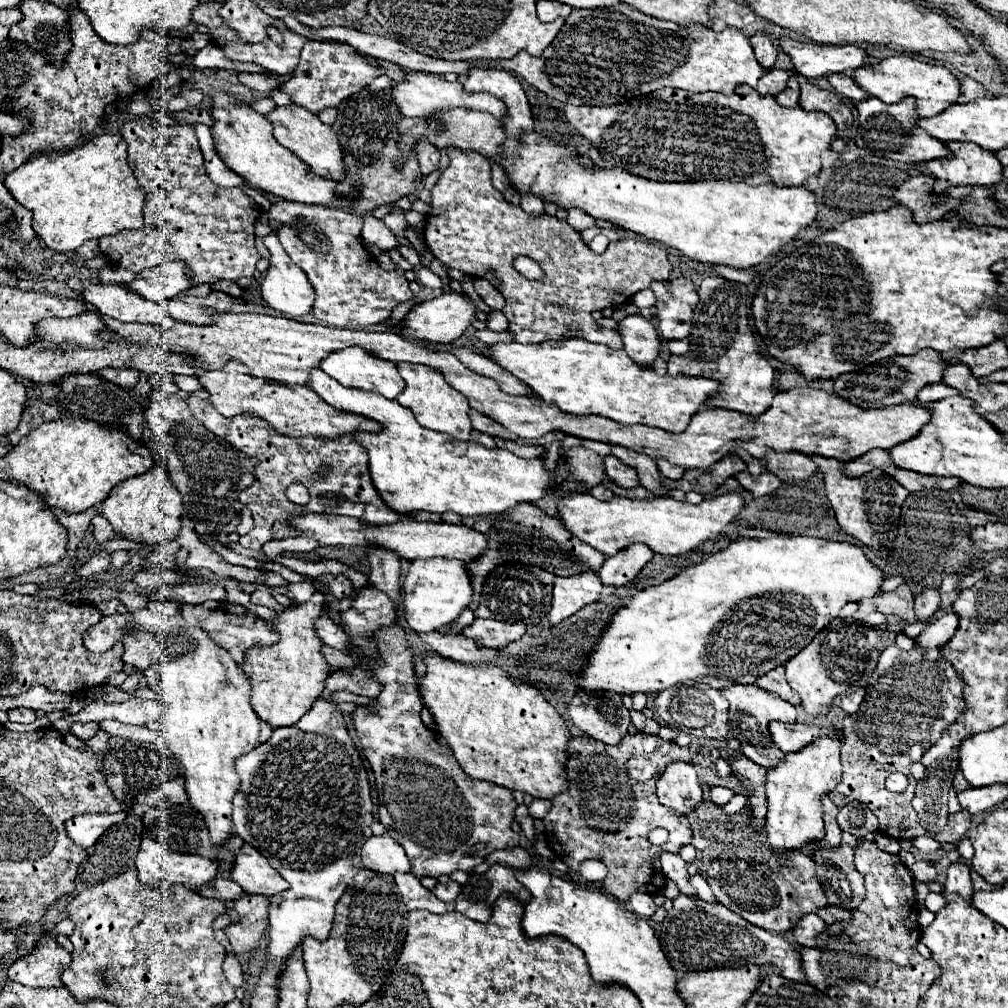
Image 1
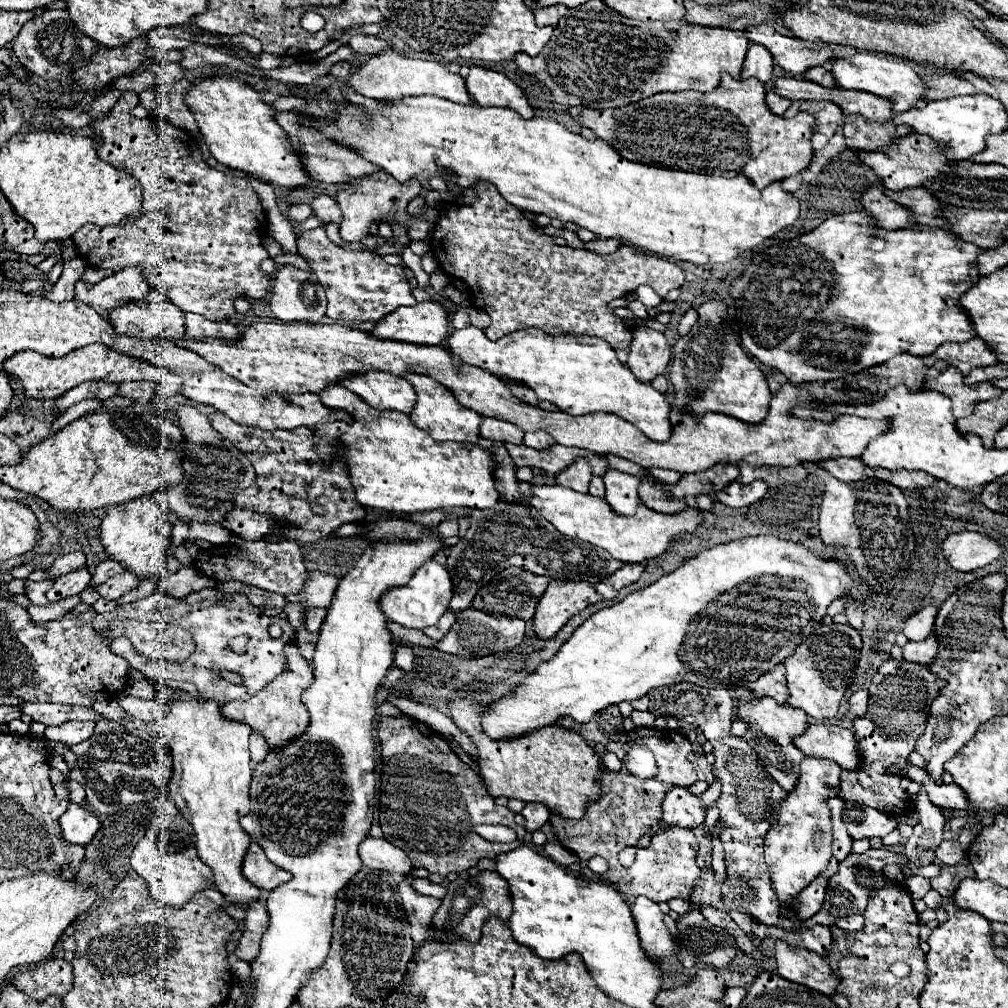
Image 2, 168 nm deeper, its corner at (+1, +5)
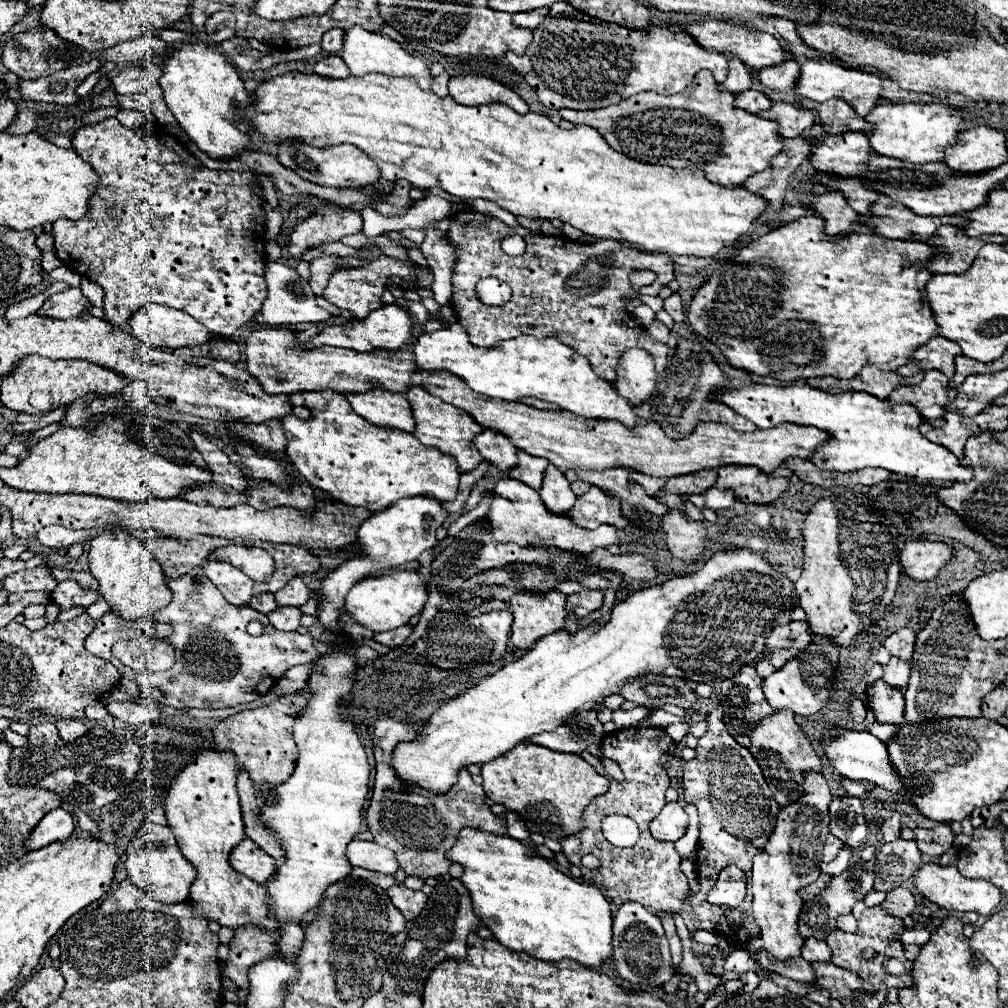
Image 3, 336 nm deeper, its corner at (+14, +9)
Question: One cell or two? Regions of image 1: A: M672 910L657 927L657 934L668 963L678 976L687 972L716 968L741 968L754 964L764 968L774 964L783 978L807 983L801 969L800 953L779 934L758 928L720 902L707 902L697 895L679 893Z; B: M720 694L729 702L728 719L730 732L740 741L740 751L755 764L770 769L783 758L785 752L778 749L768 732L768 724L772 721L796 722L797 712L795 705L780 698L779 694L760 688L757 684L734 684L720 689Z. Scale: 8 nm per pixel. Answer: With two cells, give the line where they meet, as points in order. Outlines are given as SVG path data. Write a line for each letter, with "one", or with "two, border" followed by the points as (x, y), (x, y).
A: one
B: one

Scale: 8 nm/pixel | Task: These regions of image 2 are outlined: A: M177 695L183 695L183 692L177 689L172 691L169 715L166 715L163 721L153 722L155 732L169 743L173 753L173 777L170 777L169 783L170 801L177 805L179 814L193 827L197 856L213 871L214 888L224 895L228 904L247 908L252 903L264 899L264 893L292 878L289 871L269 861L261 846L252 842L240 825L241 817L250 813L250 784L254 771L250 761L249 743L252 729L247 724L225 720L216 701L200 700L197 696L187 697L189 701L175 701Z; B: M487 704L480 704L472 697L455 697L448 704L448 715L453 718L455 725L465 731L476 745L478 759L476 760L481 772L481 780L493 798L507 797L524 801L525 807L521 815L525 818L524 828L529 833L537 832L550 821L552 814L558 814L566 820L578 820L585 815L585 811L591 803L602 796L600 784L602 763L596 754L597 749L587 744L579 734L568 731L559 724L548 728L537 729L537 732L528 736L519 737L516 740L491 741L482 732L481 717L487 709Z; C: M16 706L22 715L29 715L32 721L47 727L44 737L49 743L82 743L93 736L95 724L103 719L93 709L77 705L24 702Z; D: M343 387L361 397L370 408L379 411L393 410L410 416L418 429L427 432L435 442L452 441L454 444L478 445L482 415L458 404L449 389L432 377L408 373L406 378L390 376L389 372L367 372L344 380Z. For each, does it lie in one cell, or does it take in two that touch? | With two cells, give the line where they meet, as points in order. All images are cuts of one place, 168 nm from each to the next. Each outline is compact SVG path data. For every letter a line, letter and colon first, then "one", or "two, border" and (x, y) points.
A: two, border (252, 842), (241, 860), (241, 871), (263, 893)
B: two, border (526, 803), (529, 801), (541, 803), (551, 814)
C: two, border (96, 723), (91, 719), (70, 719), (47, 727)
D: two, border (406, 377), (406, 380), (416, 394), (411, 416)

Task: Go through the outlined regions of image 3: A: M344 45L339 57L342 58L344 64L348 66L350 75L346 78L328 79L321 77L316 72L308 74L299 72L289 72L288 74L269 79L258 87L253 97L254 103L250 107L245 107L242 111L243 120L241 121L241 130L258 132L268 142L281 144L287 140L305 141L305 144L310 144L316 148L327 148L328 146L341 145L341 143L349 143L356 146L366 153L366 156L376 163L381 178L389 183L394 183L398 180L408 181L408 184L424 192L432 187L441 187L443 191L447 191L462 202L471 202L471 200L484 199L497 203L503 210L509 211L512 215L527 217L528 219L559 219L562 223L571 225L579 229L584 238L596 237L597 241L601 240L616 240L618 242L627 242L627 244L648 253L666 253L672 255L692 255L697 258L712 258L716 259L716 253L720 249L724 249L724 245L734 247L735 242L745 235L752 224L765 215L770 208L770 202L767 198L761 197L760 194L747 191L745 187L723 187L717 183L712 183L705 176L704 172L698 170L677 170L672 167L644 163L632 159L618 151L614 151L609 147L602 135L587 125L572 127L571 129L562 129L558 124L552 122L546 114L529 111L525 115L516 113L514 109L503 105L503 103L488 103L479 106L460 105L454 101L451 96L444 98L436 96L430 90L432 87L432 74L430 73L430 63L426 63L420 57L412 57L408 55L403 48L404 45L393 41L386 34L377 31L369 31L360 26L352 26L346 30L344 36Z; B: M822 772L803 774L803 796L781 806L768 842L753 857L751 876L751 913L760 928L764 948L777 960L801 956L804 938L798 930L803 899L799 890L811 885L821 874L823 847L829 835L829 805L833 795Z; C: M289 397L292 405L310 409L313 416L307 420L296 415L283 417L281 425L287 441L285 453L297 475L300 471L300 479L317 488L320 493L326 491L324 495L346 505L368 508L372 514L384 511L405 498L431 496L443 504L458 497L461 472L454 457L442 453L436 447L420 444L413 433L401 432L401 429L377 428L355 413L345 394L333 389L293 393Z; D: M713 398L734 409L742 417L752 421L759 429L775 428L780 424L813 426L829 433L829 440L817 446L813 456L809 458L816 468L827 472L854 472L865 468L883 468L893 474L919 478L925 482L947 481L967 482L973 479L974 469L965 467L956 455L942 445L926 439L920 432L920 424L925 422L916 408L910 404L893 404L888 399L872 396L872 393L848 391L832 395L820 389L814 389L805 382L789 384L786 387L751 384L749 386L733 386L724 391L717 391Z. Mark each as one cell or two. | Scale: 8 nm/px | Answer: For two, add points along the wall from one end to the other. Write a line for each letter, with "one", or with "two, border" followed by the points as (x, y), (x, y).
A: two, border (350, 75), (377, 72), (393, 77), (410, 77), (419, 86), (429, 90)
B: one
C: one
D: one

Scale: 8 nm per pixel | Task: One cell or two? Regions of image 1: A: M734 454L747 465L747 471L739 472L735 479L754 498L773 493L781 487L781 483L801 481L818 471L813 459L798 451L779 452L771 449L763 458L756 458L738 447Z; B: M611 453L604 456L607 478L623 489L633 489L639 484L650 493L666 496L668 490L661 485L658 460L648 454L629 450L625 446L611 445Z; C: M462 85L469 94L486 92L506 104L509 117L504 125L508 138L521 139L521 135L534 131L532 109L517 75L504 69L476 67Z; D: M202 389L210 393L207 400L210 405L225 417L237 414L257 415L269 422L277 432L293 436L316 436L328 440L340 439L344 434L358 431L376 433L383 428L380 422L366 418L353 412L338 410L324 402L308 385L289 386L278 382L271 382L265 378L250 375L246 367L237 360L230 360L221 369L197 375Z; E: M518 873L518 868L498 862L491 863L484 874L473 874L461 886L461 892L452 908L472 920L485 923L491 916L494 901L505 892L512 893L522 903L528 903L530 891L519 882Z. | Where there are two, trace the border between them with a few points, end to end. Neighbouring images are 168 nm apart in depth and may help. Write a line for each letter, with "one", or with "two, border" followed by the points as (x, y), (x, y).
A: two, border (747, 471), (754, 475), (762, 471), (771, 471), (781, 482)
B: two, border (612, 455), (622, 462), (631, 465), (636, 470), (639, 483)
C: one
D: one
E: one

